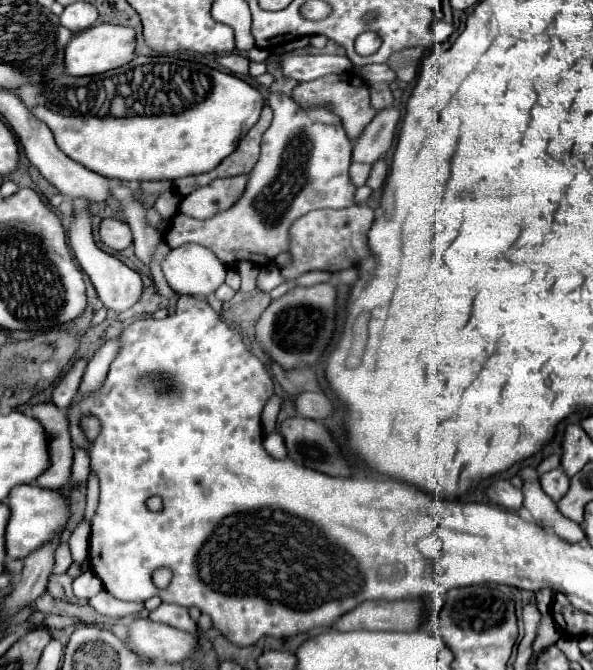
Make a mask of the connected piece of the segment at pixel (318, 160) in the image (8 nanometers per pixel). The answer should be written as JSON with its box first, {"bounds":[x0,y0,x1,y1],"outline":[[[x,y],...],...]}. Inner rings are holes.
{"bounds":[164,92,356,268],"outline":[[[270,92],[268,106],[274,110],[274,120],[262,136],[260,160],[254,166],[240,200],[208,220],[176,214],[164,234],[170,248],[200,244],[212,250],[226,268],[232,268],[242,260],[266,266],[278,254],[290,250],[290,228],[294,220],[312,210],[340,210],[356,204],[356,186],[348,174],[352,164],[352,142],[340,120],[328,110],[306,112],[282,92]]]}

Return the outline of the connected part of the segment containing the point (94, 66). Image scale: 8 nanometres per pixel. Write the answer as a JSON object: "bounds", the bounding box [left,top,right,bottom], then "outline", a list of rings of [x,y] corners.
{"bounds":[64,24,136,76],"outline":[[[100,24],[86,28],[74,34],[72,40],[68,42],[64,52],[64,70],[70,76],[92,76],[120,68],[122,64],[128,64],[134,58],[134,46],[136,46],[136,34],[128,26]]]}

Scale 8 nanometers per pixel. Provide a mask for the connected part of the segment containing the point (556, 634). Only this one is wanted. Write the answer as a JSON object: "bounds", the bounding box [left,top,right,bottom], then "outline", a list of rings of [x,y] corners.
{"bounds":[534,614,562,650],"outline":[[[542,614],[538,632],[536,632],[536,640],[534,640],[534,650],[542,650],[554,642],[558,642],[558,638],[562,636],[562,630],[554,624],[554,618],[550,614]]]}

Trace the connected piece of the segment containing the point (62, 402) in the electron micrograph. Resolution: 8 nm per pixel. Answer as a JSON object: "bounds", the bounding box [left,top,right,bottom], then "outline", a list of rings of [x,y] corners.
{"bounds":[52,358,88,408],"outline":[[[78,358],[68,370],[68,374],[61,378],[52,395],[52,402],[56,406],[68,408],[72,404],[74,397],[78,394],[78,386],[84,376],[86,364],[88,364],[88,358]]]}

